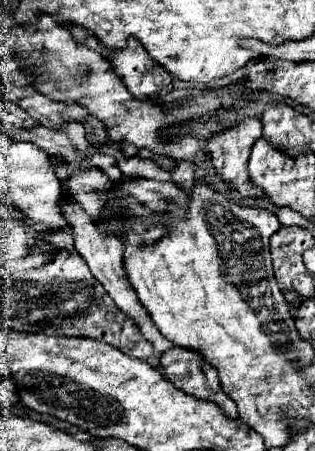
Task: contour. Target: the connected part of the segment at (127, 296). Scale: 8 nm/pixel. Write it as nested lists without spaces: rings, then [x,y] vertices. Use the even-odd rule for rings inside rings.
[[[68,203],[68,205],[64,205],[62,209],[64,209],[64,213],[66,213],[66,219],[70,221],[70,229],[72,229],[72,235],[74,235],[74,241],[76,241],[74,247],[78,249],[78,253],[80,253],[80,255],[84,257],[84,261],[88,263],[92,275],[104,285],[104,289],[108,291],[108,295],[114,299],[114,303],[118,305],[118,309],[122,309],[124,313],[128,313],[128,315],[138,323],[140,331],[144,333],[144,337],[150,339],[150,343],[154,345],[154,349],[156,349],[158,353],[164,353],[166,349],[170,349],[170,347],[172,347],[172,341],[166,341],[166,339],[158,333],[156,325],[150,321],[148,311],[142,307],[142,303],[138,301],[138,297],[136,297],[136,293],[132,291],[130,283],[126,281],[126,275],[124,275],[124,269],[122,269],[122,243],[120,243],[116,237],[106,237],[104,233],[98,233],[98,229],[94,229],[94,219],[88,217],[80,205]]]

